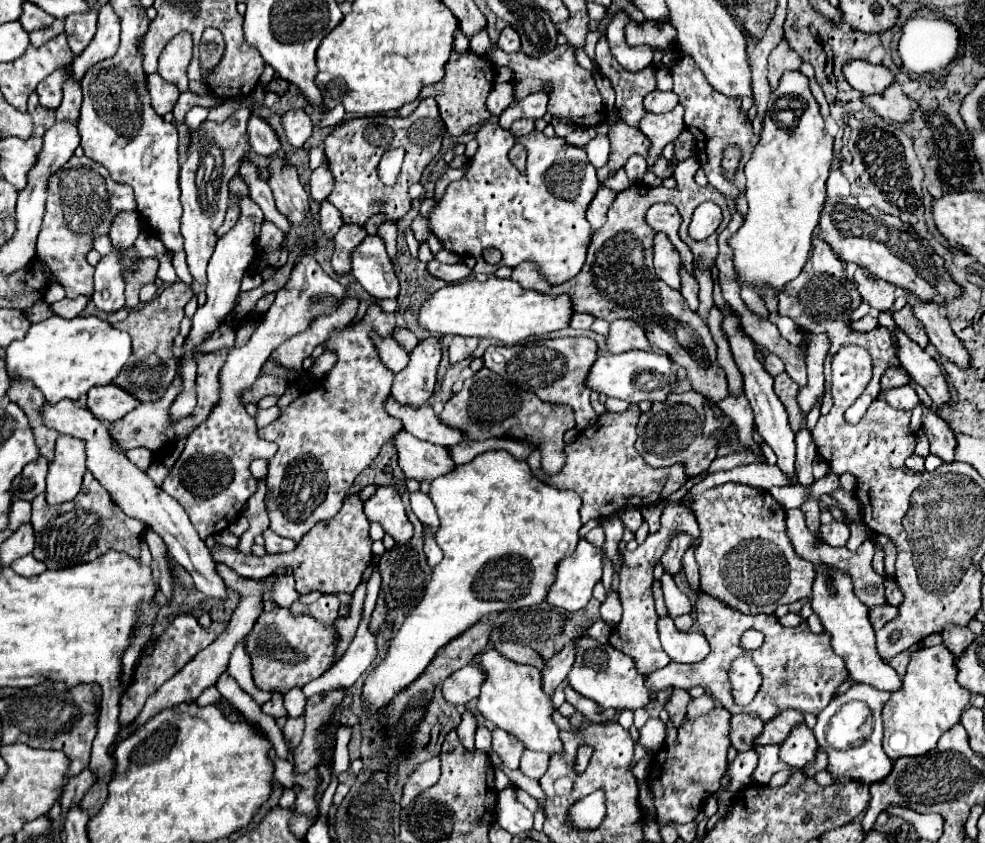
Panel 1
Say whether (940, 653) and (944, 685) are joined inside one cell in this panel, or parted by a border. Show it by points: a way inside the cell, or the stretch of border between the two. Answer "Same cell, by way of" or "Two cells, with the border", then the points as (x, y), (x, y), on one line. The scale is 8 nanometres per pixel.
Same cell, by way of (943, 676)

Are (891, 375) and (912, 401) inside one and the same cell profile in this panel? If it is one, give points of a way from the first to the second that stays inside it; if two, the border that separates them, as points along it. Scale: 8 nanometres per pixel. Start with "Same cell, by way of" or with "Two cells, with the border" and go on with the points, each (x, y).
Two cells, with the border (882, 394), (886, 390), (909, 385)

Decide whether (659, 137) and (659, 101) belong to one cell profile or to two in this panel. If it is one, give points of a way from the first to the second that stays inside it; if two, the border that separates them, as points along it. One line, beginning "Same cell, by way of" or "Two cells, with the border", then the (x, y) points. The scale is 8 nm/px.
Two cells, with the border (645, 111), (653, 112), (656, 114), (663, 114), (672, 111), (679, 103)

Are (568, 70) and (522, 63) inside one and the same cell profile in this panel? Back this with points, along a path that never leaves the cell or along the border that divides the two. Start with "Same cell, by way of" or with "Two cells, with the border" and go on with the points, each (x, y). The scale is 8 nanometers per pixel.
Same cell, by way of (526, 72)

